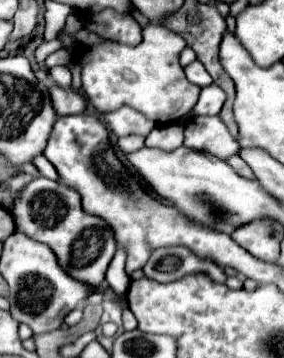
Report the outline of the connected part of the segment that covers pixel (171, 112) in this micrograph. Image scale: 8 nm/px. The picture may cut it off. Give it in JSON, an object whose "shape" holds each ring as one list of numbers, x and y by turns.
{"shape":[[148,24,144,28,144,40,138,46,106,40,102,44,84,48,82,90,86,92,92,106,102,114,130,106,156,124,178,122,194,108,200,94,200,88,186,80,184,70,178,64,180,50,184,46,184,38,176,32,162,24]]}

